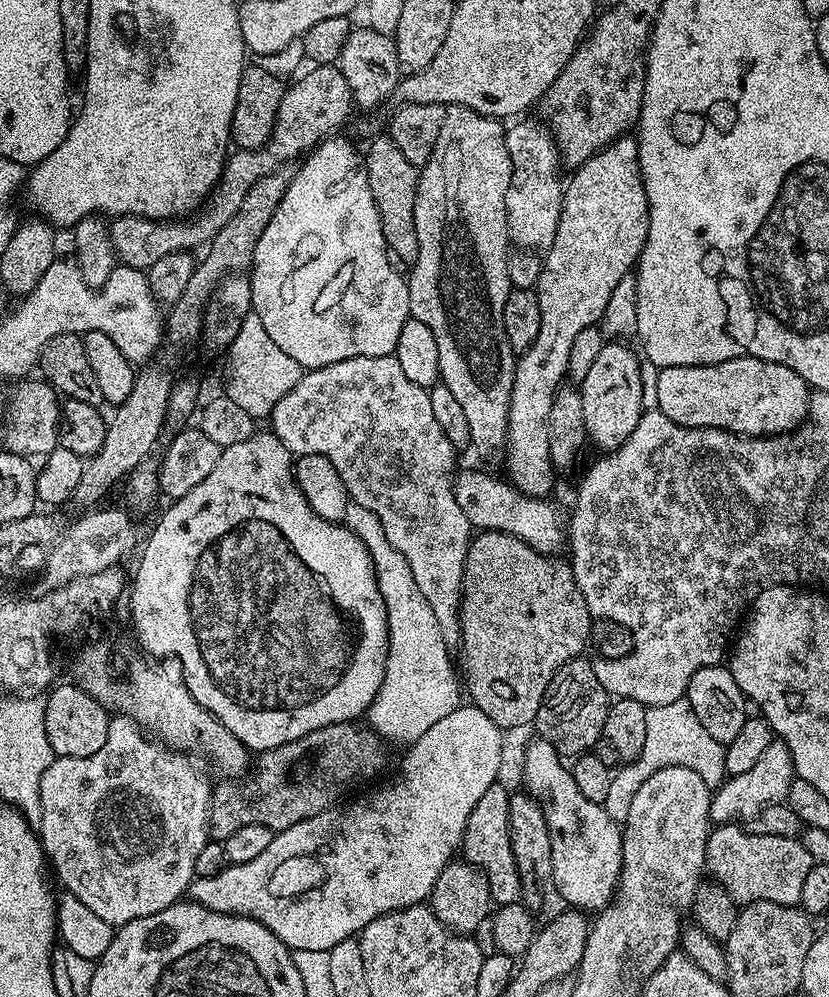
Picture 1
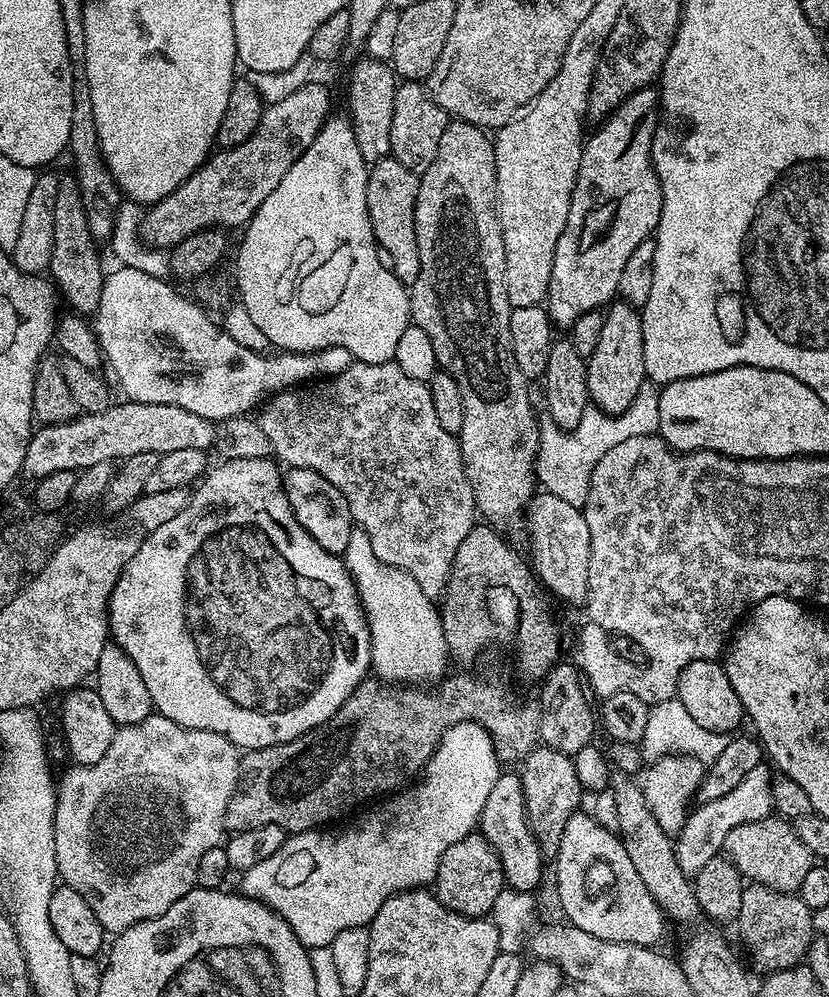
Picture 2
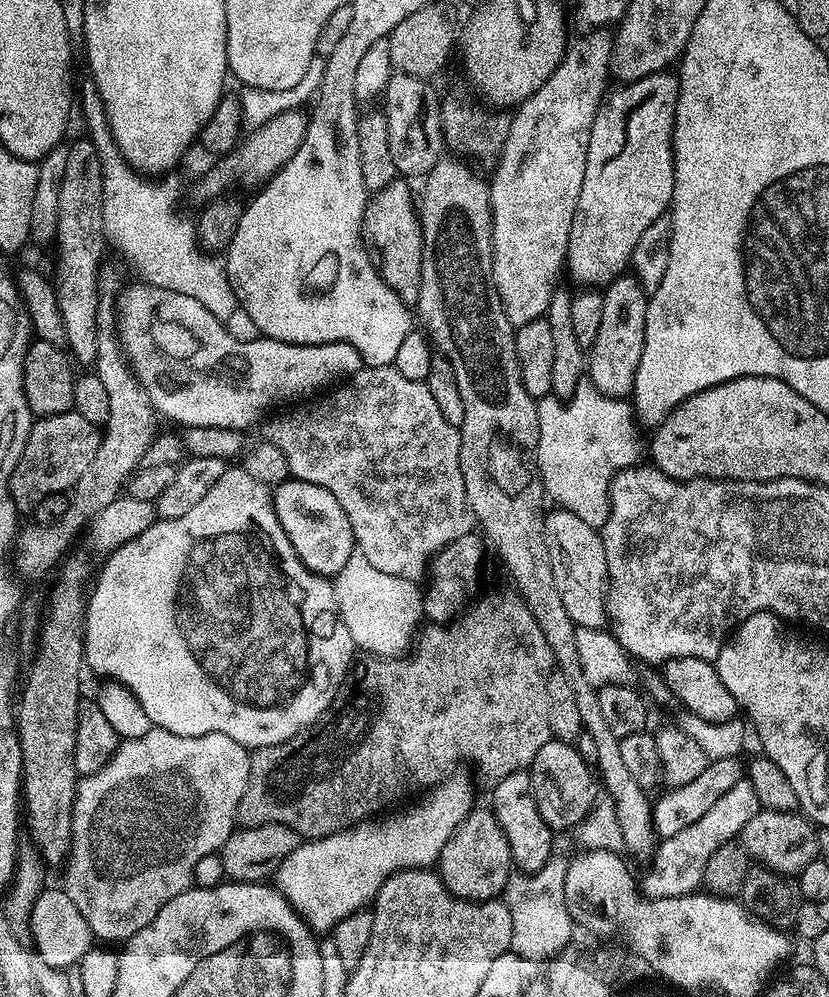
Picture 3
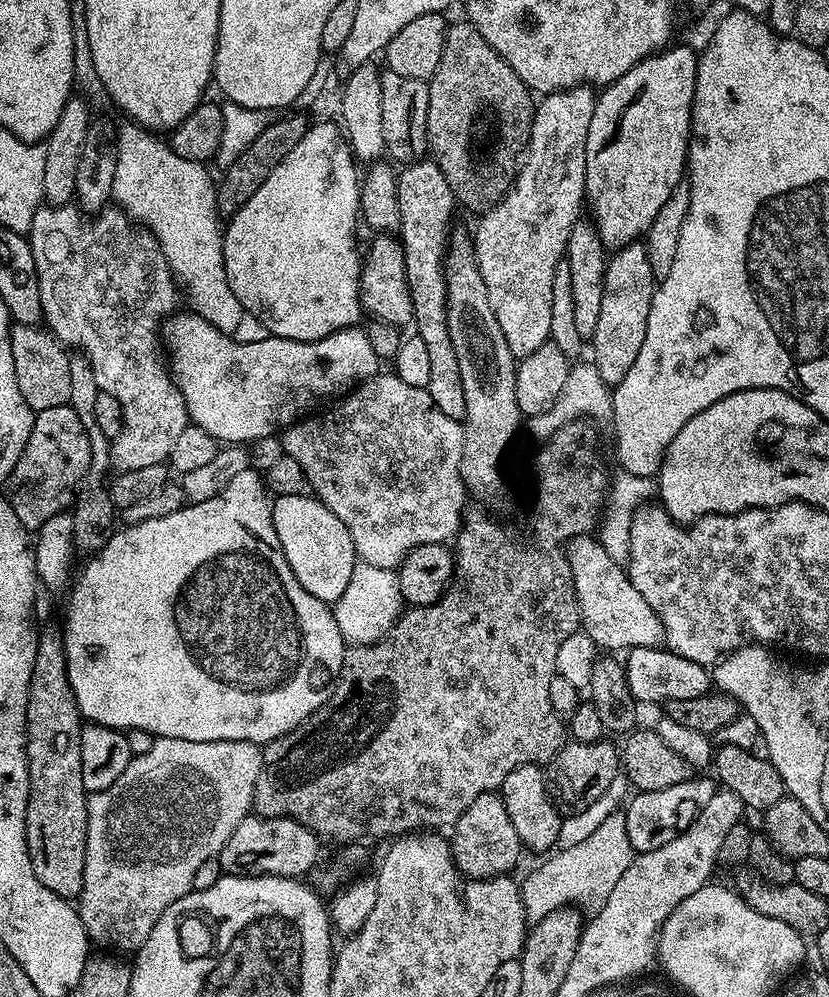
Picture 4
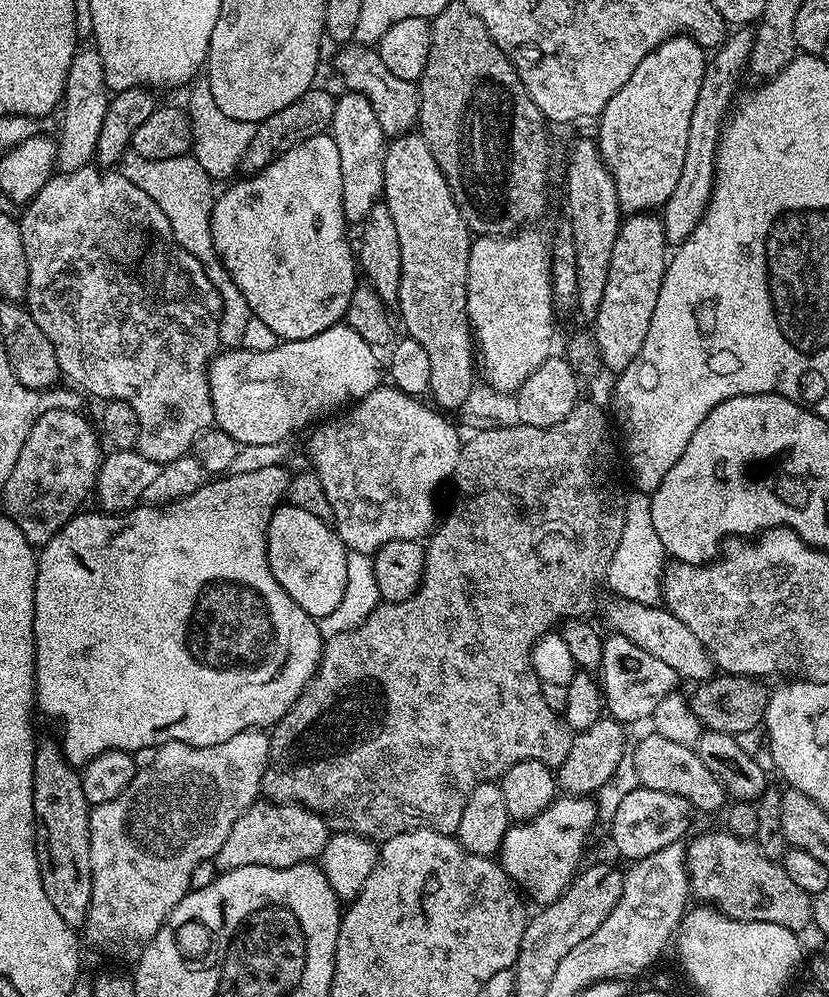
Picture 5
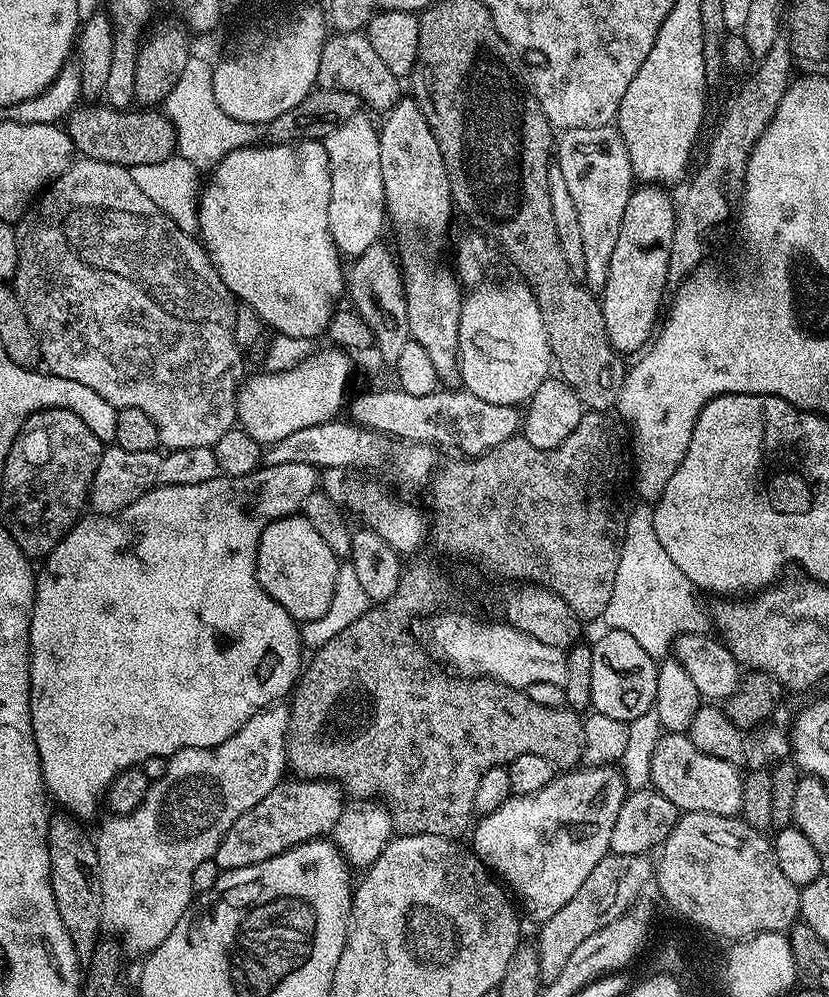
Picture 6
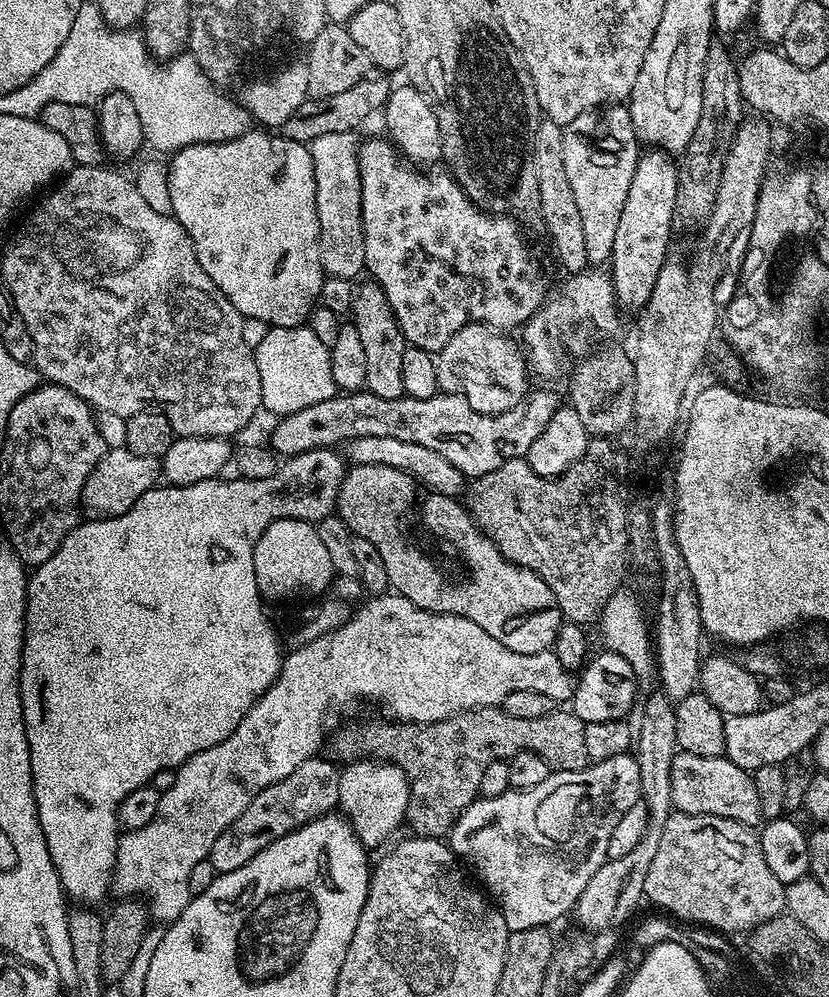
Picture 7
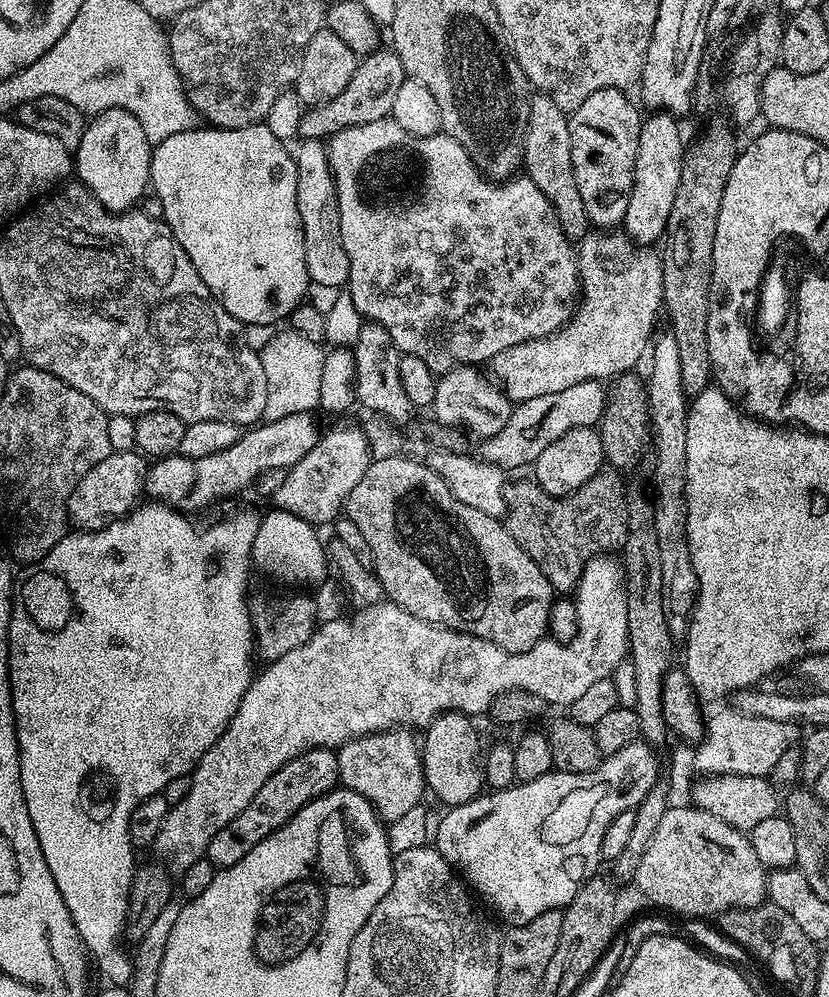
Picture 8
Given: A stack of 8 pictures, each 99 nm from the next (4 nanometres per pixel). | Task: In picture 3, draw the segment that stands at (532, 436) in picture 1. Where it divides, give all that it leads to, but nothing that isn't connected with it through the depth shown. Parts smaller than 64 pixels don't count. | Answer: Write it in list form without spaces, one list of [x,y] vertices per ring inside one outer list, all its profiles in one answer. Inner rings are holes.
[[[671,71],[655,72],[646,78],[638,78],[638,82],[620,84],[615,90],[609,91],[600,105],[598,114],[594,118],[594,126],[590,130],[590,146],[586,154],[586,178],[582,178],[582,194],[578,194],[578,206],[572,219],[572,229],[568,239],[568,254],[566,257],[566,272],[572,275],[576,286],[607,286],[612,281],[625,275],[629,271],[634,254],[634,246],[638,246],[638,238],[642,238],[646,226],[665,215],[672,207],[674,194],[674,154],[672,153],[672,127],[676,121],[676,103],[680,101],[680,82]]]

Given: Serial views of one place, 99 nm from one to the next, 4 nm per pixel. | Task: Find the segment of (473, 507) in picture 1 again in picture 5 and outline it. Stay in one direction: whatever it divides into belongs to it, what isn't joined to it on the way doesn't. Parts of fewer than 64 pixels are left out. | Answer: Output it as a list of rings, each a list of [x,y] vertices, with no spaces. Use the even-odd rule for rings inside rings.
[[[612,598],[604,608],[604,620],[612,627],[611,631],[615,635],[630,638],[634,646],[642,646],[646,654],[654,654],[654,658],[666,662],[666,666],[670,666],[677,677],[685,676],[691,682],[712,679],[714,665],[711,654],[705,650],[702,642],[698,642],[698,638],[694,638],[694,634],[686,627],[686,622],[674,618],[674,614],[667,608]]]

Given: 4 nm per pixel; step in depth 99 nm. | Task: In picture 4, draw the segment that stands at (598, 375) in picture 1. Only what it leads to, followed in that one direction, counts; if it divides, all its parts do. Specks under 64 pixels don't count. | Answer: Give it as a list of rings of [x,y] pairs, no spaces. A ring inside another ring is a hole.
[[[633,242],[624,248],[615,249],[604,265],[602,286],[602,311],[598,314],[598,330],[594,330],[590,341],[591,359],[598,374],[610,386],[622,382],[646,342],[646,322],[650,318],[650,302],[656,292],[658,281],[650,270],[650,258],[646,258],[643,243]]]

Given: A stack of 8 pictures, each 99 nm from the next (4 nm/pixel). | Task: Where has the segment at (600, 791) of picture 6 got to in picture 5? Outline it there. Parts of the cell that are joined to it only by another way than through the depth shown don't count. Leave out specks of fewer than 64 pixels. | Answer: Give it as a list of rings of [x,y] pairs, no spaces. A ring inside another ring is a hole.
[[[557,795],[552,805],[542,810],[542,814],[533,820],[516,822],[509,827],[498,853],[498,863],[529,901],[532,899],[536,906],[549,904],[557,900],[572,883],[581,867],[580,855],[584,852],[584,843],[587,842],[592,827],[597,824],[595,799]]]

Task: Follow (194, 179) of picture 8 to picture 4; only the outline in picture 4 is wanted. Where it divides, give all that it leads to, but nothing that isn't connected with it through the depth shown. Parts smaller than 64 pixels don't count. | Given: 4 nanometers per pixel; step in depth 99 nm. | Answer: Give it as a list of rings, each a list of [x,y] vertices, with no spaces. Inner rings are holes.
[[[339,123],[336,124],[316,124],[309,127],[307,134],[282,158],[282,162],[258,186],[258,190],[251,196],[250,202],[246,202],[227,221],[224,233],[224,265],[226,266],[226,278],[230,282],[230,290],[234,290],[234,295],[238,302],[242,302],[245,310],[252,312],[266,326],[266,330],[273,336],[281,336],[287,340],[321,340],[335,332],[341,332],[344,328],[351,328],[359,325],[362,317],[360,306],[360,269],[362,267],[361,253],[356,253],[356,224],[360,215],[360,182],[361,173],[356,173],[358,161],[352,155],[352,148],[348,144],[347,135]]]

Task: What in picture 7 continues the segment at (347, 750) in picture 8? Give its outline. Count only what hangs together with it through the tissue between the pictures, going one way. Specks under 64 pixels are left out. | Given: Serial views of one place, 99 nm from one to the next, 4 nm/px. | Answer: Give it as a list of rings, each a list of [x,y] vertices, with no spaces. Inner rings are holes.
[[[375,758],[363,762],[348,762],[343,765],[340,773],[339,811],[352,825],[352,832],[364,845],[365,849],[373,850],[379,844],[387,845],[399,824],[405,823],[404,815],[408,809],[408,799],[412,789],[406,774],[396,764],[381,762]]]

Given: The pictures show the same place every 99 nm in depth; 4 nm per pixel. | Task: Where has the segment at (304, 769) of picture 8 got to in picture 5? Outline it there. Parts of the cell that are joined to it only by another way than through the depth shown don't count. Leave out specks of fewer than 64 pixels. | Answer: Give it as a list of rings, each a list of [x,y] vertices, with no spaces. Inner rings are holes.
[[[260,798],[230,826],[230,834],[226,834],[226,842],[222,842],[214,858],[216,870],[217,873],[229,872],[242,866],[289,868],[312,862],[324,853],[329,835],[328,824],[317,812],[300,804],[275,804],[273,800]]]

